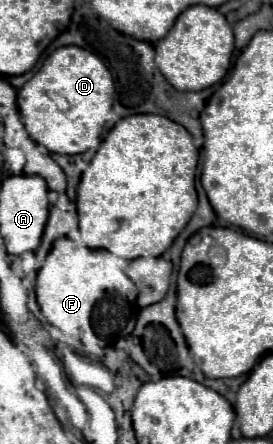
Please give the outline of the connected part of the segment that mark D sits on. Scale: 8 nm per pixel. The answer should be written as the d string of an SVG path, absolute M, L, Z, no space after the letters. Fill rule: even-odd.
M62 46L54 50L44 66L34 74L34 78L26 82L22 90L18 90L18 108L28 134L54 154L82 154L94 148L100 142L112 100L114 80L110 70L96 54L80 46ZM46 92L64 96L70 104L70 110L58 110L58 106L46 96Z

